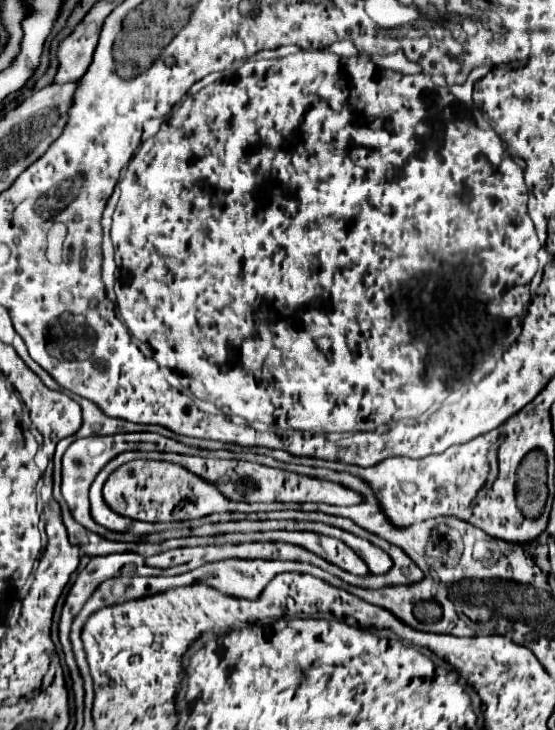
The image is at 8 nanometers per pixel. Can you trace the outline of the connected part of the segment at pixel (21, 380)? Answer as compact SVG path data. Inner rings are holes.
M17 369L17 391L23 399L23 403L27 405L29 409L29 417L31 417L31 423L37 427L37 431L43 435L43 451L53 457L53 451L55 451L55 445L67 437L67 435L73 435L79 427L81 427L81 407L65 393L59 393L59 391L51 391L43 385L43 381L31 371L31 369Z

